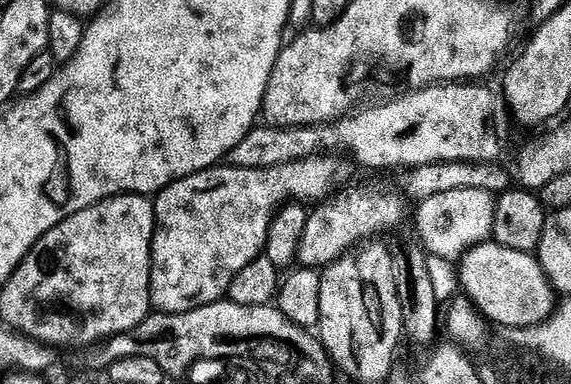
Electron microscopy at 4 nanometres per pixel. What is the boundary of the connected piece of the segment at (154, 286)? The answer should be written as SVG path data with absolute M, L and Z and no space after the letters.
M324 155L303 157L297 161L287 161L285 165L275 165L272 169L234 169L224 163L178 179L155 194L156 233L152 237L150 279L153 310L158 313L185 313L197 305L209 305L212 301L221 300L238 271L265 252L274 214L285 202L291 199L296 203L320 203L329 196L327 193L332 189L336 169L326 158Z

